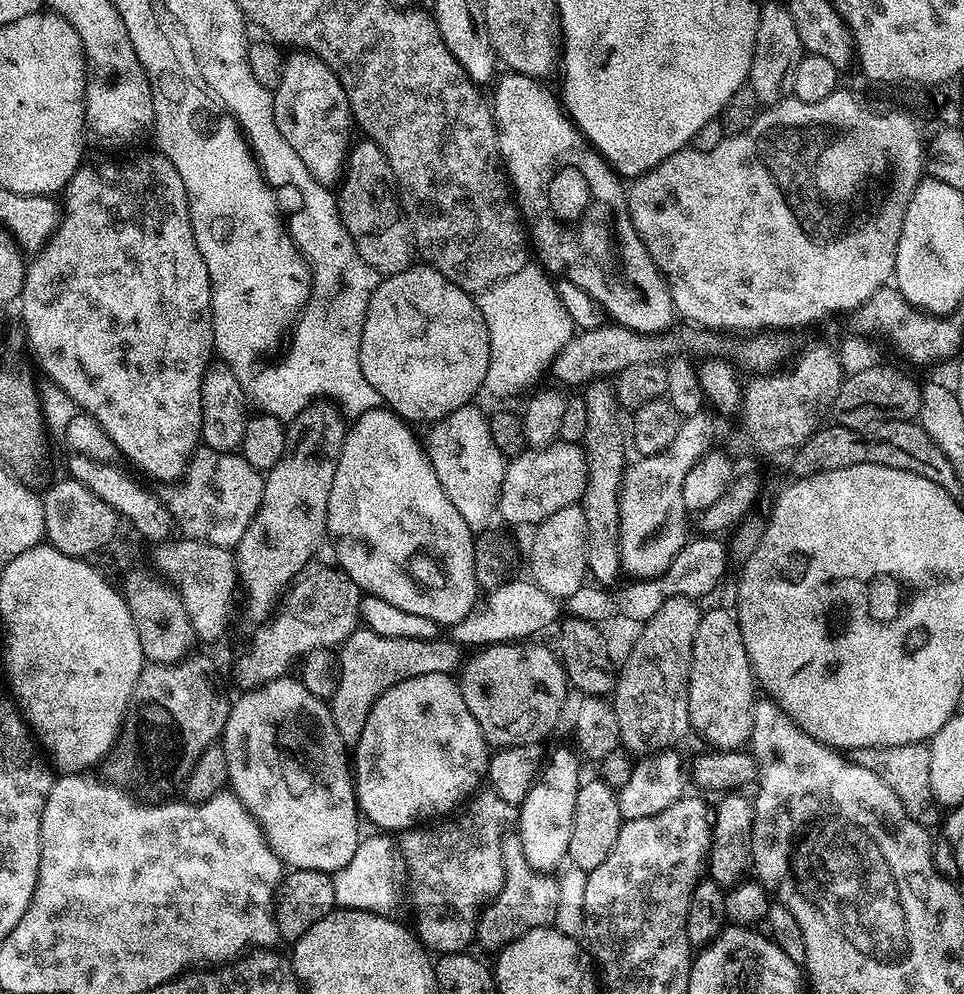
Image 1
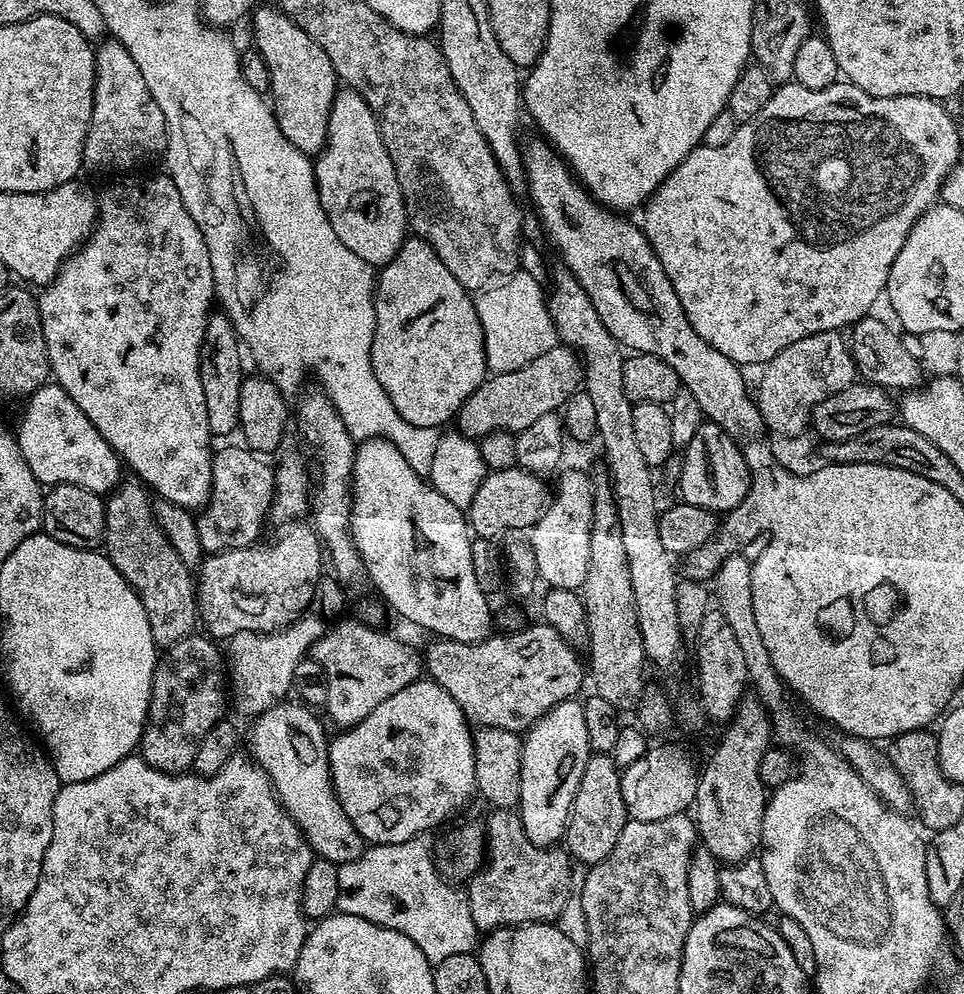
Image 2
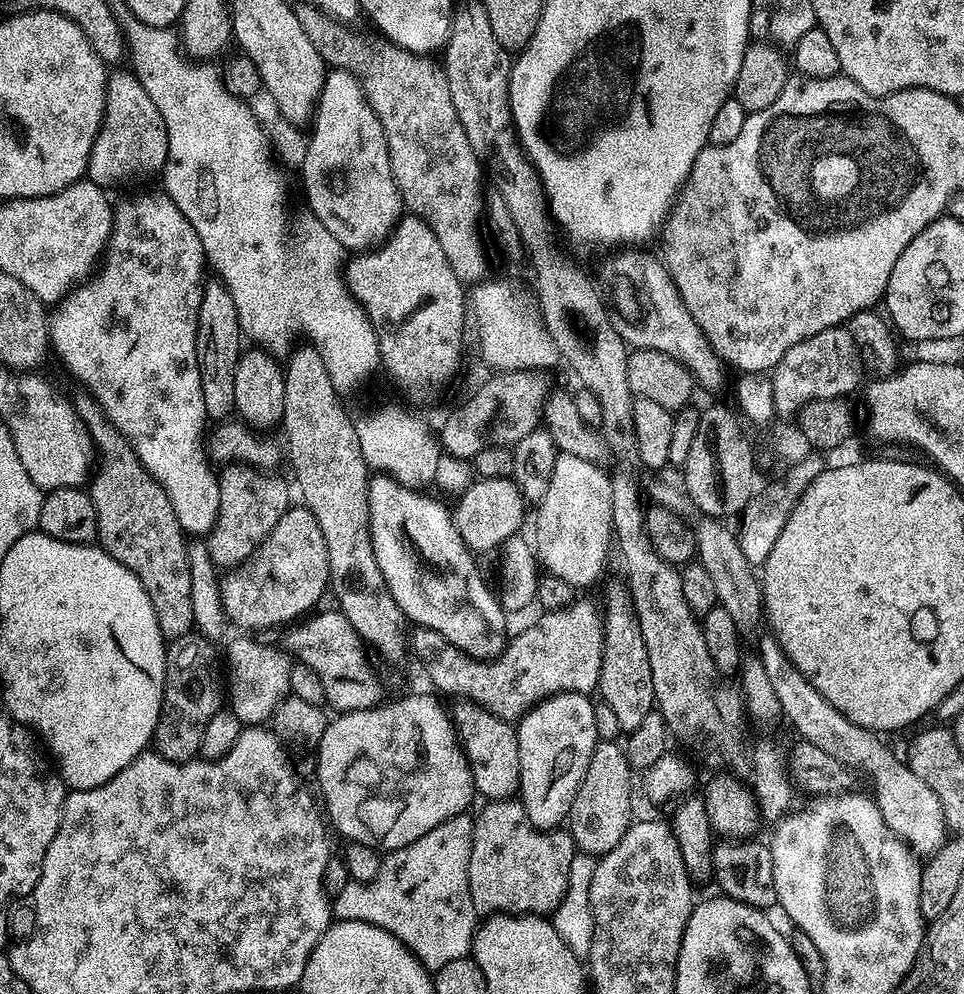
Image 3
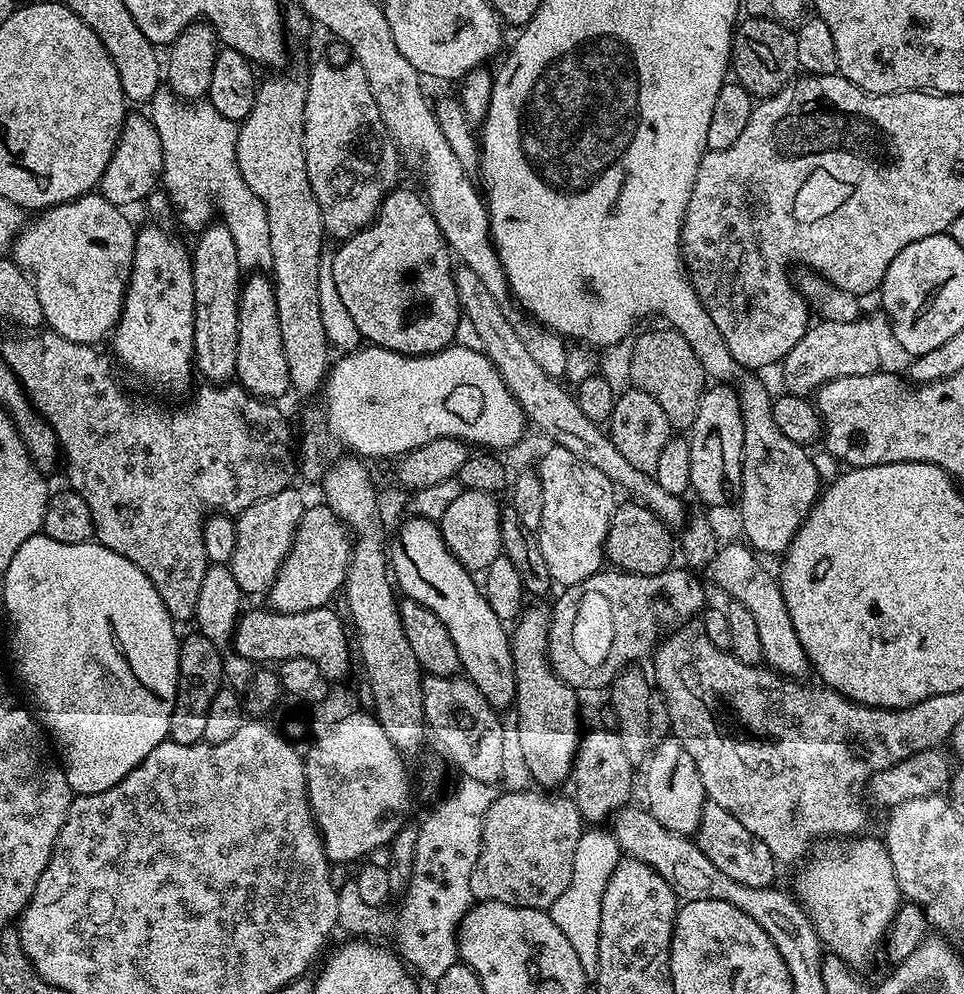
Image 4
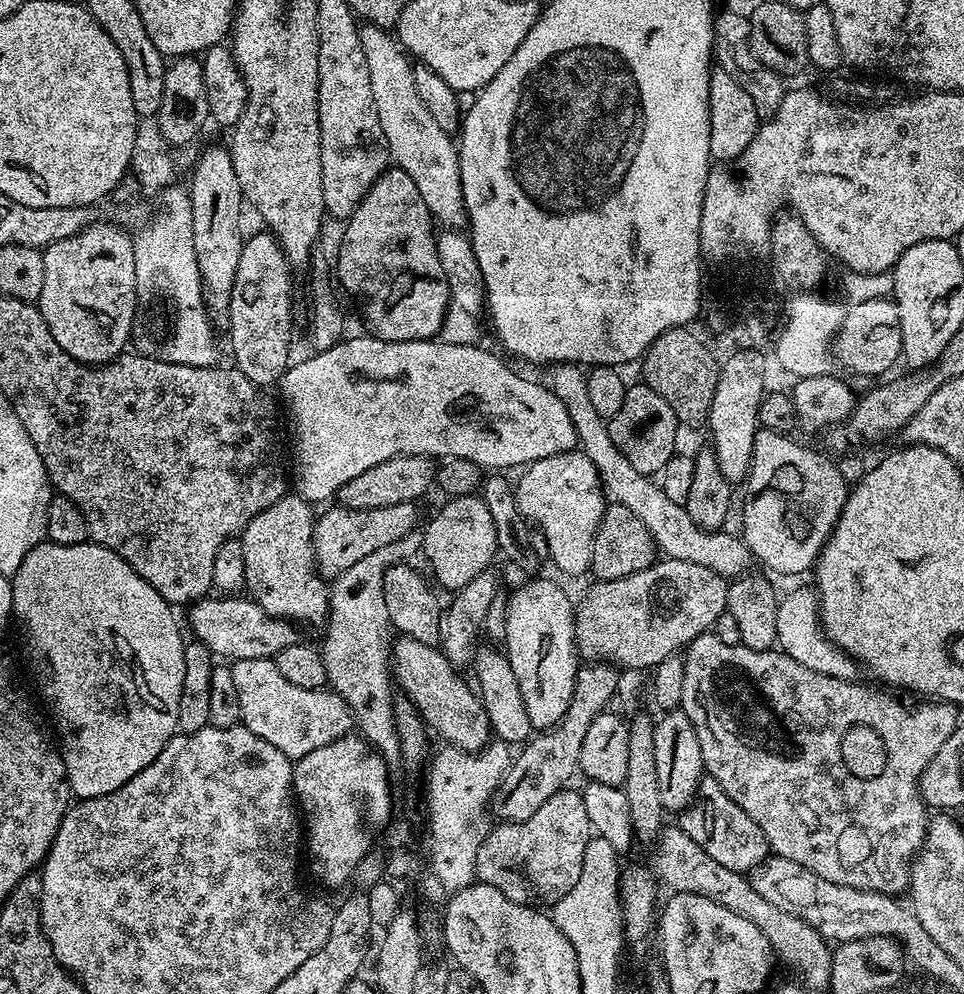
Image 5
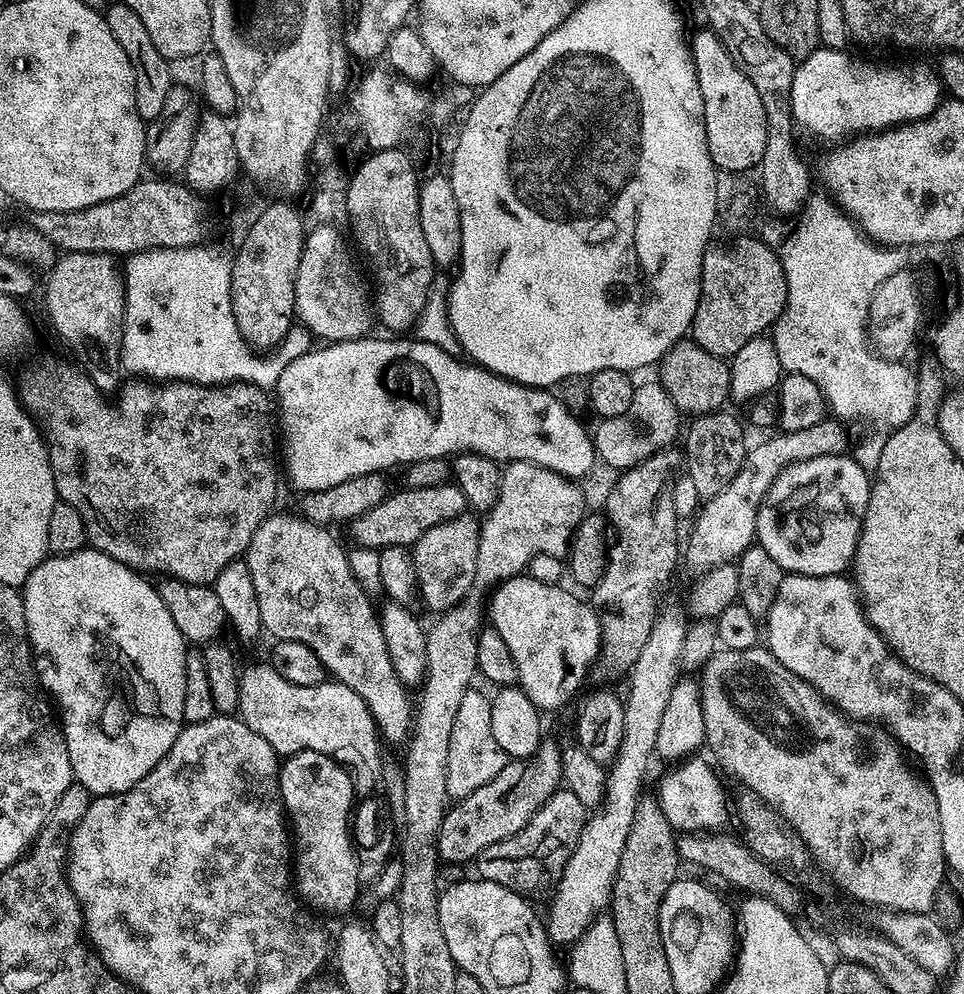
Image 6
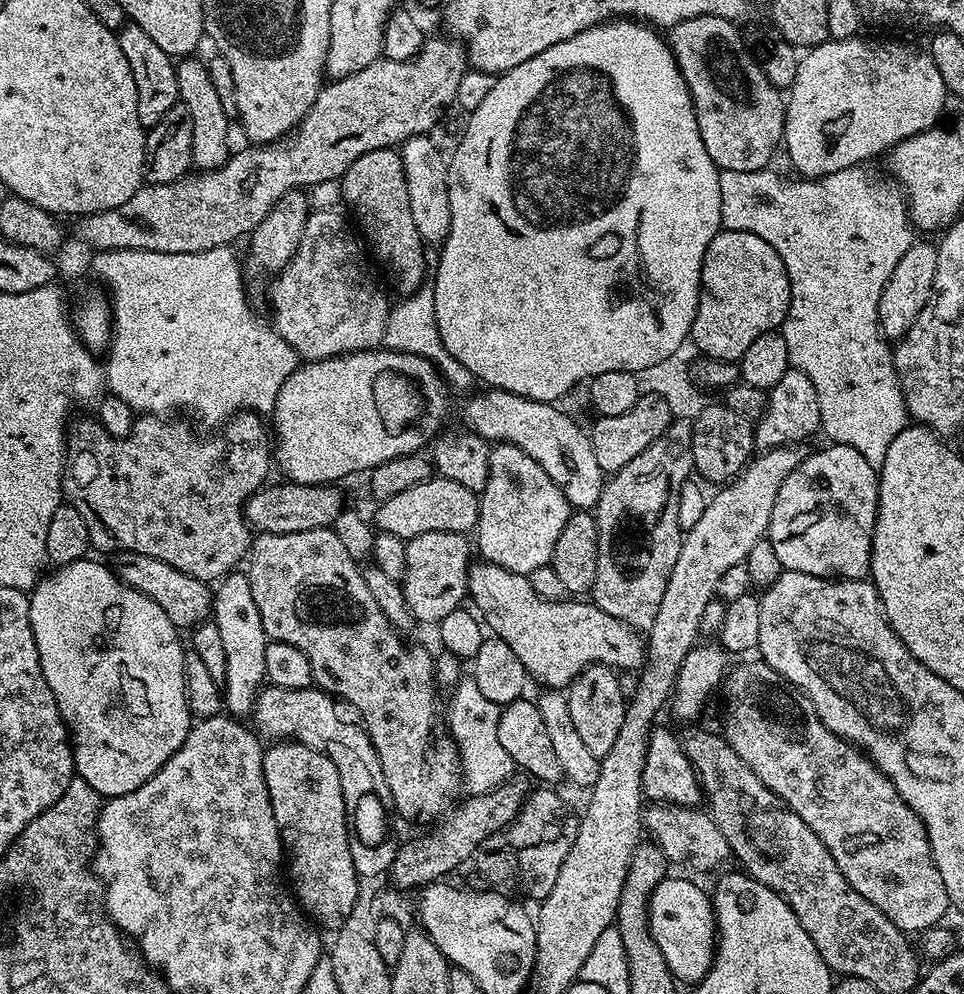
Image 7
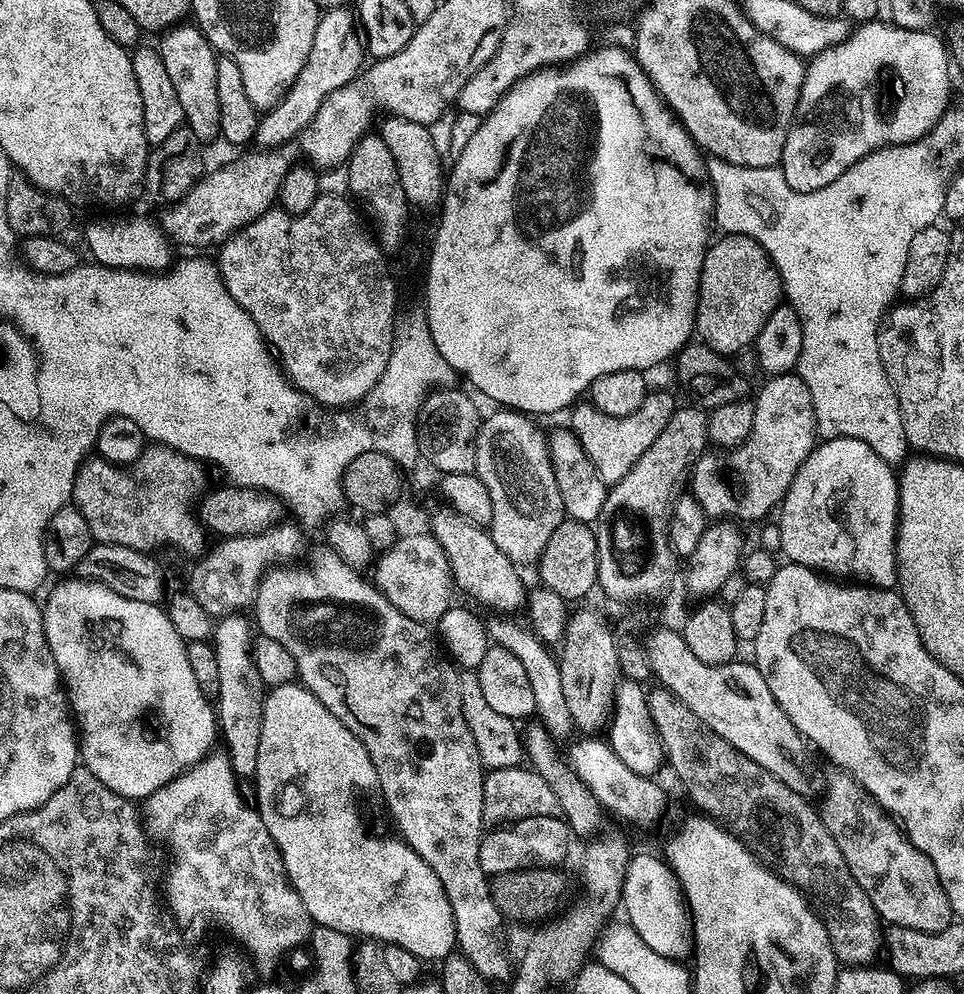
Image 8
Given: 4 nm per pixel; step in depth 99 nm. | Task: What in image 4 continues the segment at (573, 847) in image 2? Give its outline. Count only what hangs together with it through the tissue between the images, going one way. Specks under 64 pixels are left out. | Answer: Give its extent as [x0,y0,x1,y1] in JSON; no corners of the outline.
[570,727,634,826]

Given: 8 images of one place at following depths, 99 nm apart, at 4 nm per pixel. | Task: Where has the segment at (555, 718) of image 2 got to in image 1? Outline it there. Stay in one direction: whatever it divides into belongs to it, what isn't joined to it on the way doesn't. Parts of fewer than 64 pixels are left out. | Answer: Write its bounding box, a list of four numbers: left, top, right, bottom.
[518,748,582,873]

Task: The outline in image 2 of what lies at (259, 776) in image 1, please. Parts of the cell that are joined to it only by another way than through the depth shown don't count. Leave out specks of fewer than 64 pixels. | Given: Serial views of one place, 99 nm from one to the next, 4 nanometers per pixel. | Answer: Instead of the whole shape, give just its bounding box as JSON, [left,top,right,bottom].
[246,702,366,866]

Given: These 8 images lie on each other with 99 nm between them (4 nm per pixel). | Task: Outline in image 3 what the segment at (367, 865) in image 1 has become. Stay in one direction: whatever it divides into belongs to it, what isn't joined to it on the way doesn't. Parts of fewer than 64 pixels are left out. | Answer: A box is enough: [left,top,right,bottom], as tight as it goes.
[331,815,478,974]

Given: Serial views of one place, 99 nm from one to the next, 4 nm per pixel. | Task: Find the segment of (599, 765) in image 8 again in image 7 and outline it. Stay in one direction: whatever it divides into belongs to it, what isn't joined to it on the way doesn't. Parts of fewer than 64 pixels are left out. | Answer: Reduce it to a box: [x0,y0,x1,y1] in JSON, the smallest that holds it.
[642,802,733,872]

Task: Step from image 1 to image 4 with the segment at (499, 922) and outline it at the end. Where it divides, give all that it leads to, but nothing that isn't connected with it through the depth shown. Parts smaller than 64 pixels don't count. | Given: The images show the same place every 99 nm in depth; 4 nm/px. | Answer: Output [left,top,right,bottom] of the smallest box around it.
[470,790,586,909]

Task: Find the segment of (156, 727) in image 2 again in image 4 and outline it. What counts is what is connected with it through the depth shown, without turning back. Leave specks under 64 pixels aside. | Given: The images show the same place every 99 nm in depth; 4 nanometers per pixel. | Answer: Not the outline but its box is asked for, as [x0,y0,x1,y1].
[168,630,225,746]

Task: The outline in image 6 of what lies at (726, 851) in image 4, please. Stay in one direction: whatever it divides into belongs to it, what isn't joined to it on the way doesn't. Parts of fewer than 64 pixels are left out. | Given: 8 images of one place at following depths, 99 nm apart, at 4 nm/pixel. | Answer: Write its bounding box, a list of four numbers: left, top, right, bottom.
[658,758,728,834]

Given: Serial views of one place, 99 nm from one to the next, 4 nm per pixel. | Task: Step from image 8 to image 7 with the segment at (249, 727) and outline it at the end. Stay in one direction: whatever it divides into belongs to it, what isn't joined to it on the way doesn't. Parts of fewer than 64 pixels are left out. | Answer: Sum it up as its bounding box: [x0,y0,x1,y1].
[210,570,270,717]

